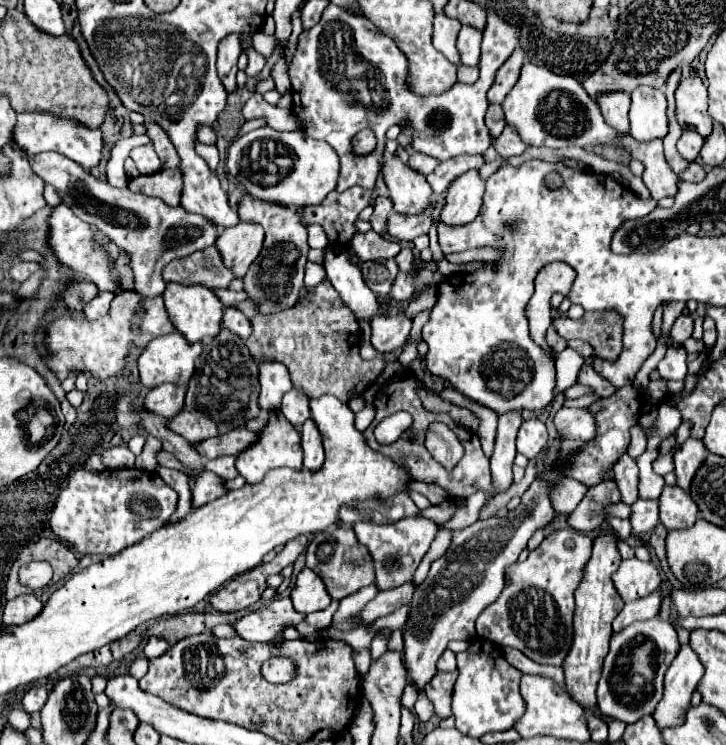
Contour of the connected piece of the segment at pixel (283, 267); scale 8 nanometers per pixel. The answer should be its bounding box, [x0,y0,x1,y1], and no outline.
[238,195,310,315]

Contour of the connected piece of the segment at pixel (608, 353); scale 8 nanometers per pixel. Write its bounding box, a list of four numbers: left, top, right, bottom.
[552,310,623,359]

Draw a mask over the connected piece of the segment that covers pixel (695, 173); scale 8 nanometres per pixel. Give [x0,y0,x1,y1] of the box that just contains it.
[680,163,706,181]

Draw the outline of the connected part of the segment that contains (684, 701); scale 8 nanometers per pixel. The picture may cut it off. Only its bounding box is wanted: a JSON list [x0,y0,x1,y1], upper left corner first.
[654,645,704,729]

